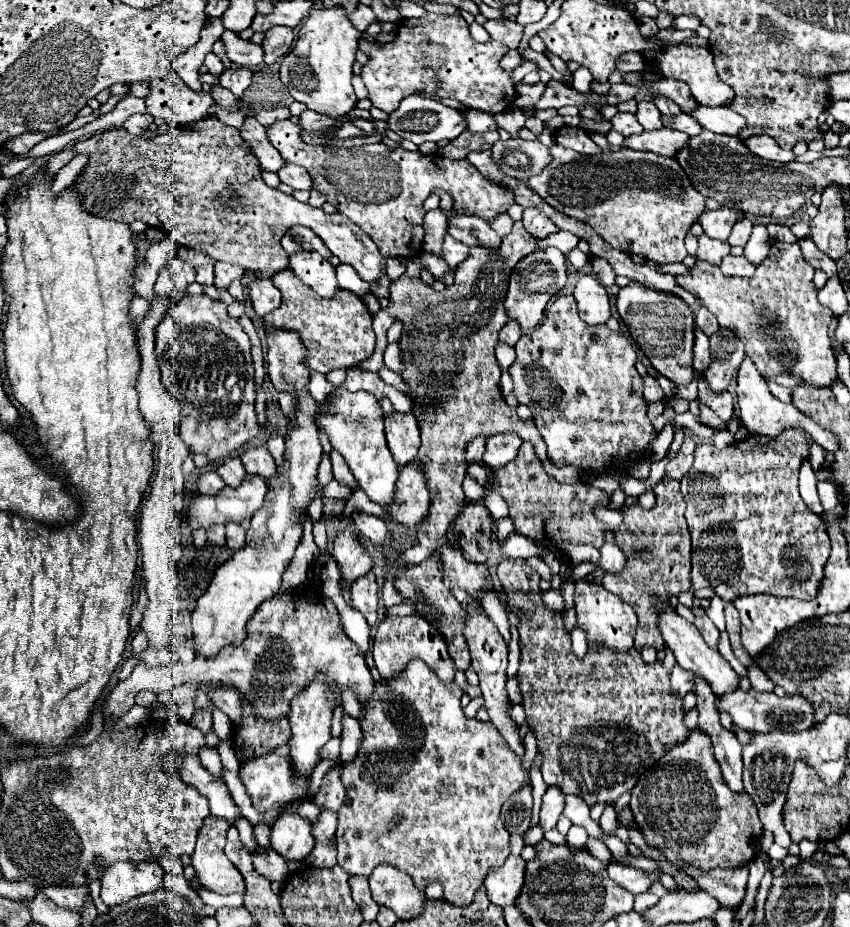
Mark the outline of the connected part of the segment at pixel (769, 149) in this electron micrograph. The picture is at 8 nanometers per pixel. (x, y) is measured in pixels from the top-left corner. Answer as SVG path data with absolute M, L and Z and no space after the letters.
M753 136L749 140L745 140L745 146L751 152L757 152L757 156L765 158L765 160L773 160L773 162L793 162L795 154L791 150L783 150L773 138L769 136Z

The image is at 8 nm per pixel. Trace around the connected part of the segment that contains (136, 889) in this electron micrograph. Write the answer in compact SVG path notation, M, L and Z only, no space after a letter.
M119 862L101 878L101 900L113 908L145 892L163 886L163 870L157 862Z

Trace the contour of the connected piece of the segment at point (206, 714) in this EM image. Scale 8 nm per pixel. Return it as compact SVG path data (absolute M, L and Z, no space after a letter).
M201 708L195 710L195 714L193 714L193 718L189 720L189 724L195 726L195 728L199 728L203 734L209 732L211 726L213 726L213 722L211 722L211 710L201 710Z

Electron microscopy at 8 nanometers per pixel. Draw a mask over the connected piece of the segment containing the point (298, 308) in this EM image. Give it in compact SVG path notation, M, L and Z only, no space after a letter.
M288 267L272 276L274 285L281 291L281 306L265 316L267 328L289 328L301 334L309 348L309 368L321 374L329 374L341 368L353 368L367 360L375 350L375 332L371 328L371 314L359 296L339 290L333 300L317 296L305 286Z

